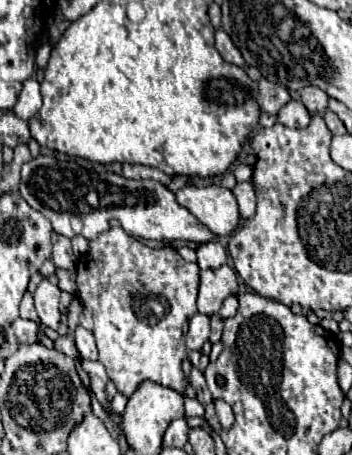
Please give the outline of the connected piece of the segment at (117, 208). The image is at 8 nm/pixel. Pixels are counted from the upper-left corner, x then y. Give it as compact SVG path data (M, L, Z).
M38 156L22 166L20 196L40 210L62 236L84 236L86 240L106 232L112 222L120 222L130 236L144 240L184 240L204 244L214 234L200 224L184 206L178 204L172 190L156 180L126 180L114 172L94 174L78 166L74 160L56 160L54 156Z

